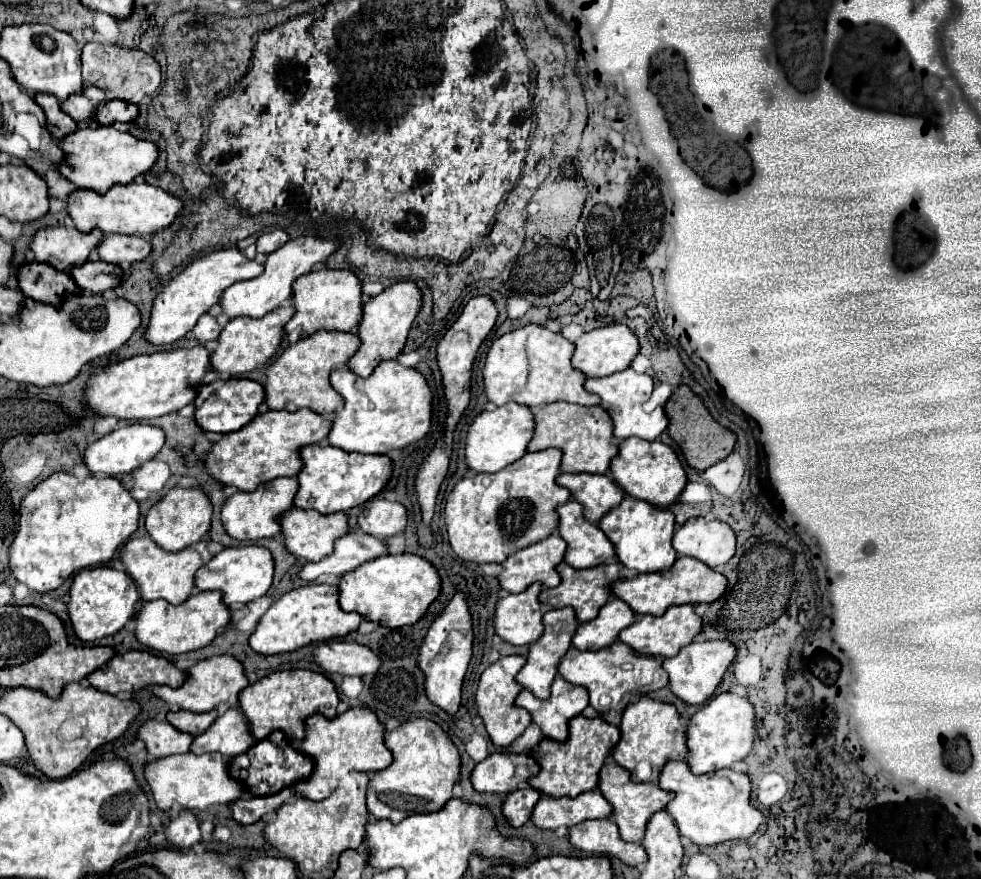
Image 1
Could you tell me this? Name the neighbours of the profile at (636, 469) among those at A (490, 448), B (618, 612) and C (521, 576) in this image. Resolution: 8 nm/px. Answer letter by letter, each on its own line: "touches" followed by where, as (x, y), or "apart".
A: apart
B: apart
C: apart

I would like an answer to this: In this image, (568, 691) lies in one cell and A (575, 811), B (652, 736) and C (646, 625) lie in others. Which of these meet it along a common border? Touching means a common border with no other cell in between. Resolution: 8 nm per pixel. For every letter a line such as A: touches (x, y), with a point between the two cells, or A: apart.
A: apart
B: apart
C: apart

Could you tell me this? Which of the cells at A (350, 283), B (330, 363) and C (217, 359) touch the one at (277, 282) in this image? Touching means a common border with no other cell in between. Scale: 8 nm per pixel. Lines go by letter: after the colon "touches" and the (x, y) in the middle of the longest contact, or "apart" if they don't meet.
A: touches (300, 276)
B: apart
C: touches (264, 314)

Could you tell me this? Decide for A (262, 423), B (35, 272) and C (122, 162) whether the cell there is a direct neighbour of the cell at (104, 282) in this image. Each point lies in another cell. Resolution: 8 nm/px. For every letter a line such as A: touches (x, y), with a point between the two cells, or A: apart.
A: apart
B: touches (75, 282)
C: apart

